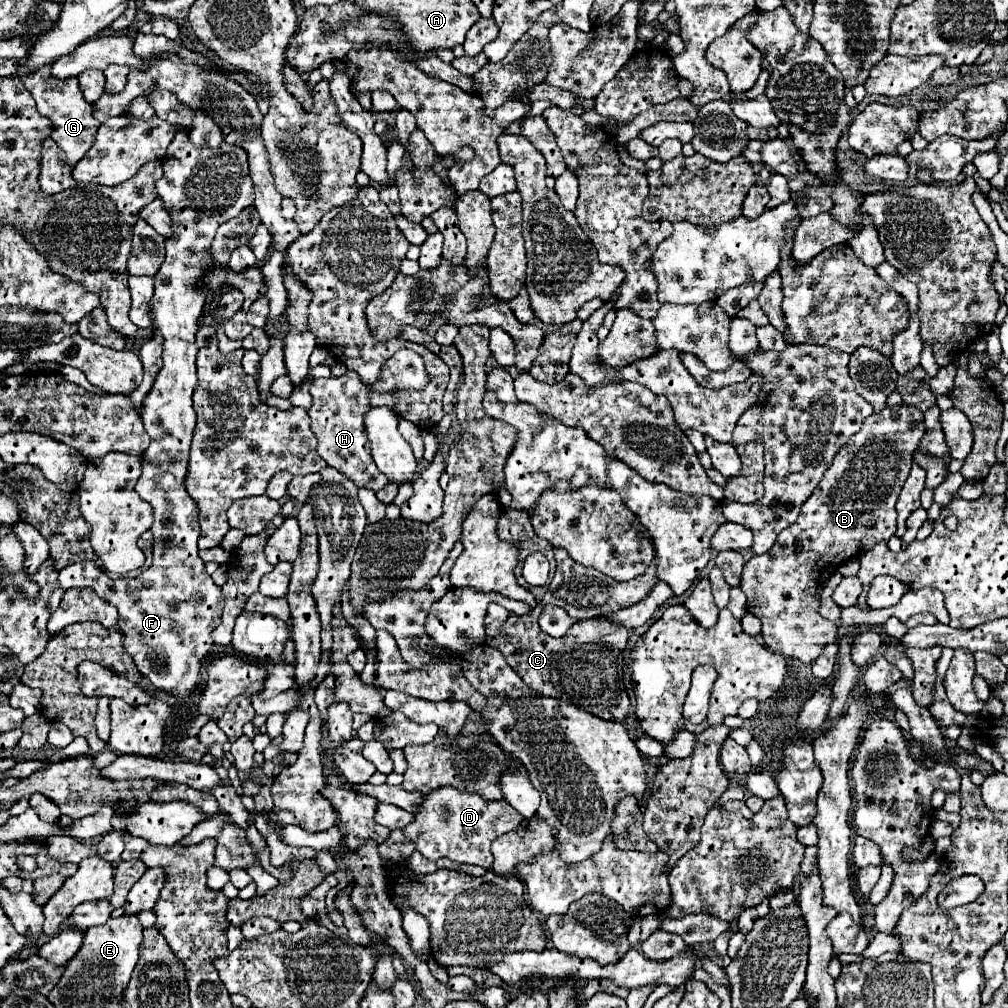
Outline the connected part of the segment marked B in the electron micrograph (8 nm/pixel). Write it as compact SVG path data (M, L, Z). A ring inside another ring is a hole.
M908 405L884 407L880 413L870 415L862 429L850 437L850 441L836 453L826 477L818 483L818 489L806 499L798 521L784 529L770 553L752 557L746 561L742 571L740 589L746 595L748 613L756 615L762 621L762 637L768 647L778 651L784 657L796 657L804 663L812 663L820 657L822 649L828 643L838 639L836 623L824 619L818 613L820 593L828 577L842 565L846 559L859 556L872 549L880 541L888 541L896 533L896 499L900 489L910 473L912 455L918 449L918 441L924 433L924 417L918 409Z

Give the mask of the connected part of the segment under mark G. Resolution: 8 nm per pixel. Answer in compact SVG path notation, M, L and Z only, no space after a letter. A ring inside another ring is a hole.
M44 65L42 69L38 69L30 75L22 75L20 79L26 85L26 89L32 93L36 107L38 107L38 113L52 121L52 135L50 137L58 143L58 147L62 151L66 151L66 163L70 167L74 167L86 155L86 151L94 145L94 137L100 127L100 121L92 115L92 105L82 97L82 89L78 85L78 79L70 77L70 79L58 81L50 75L48 65Z

